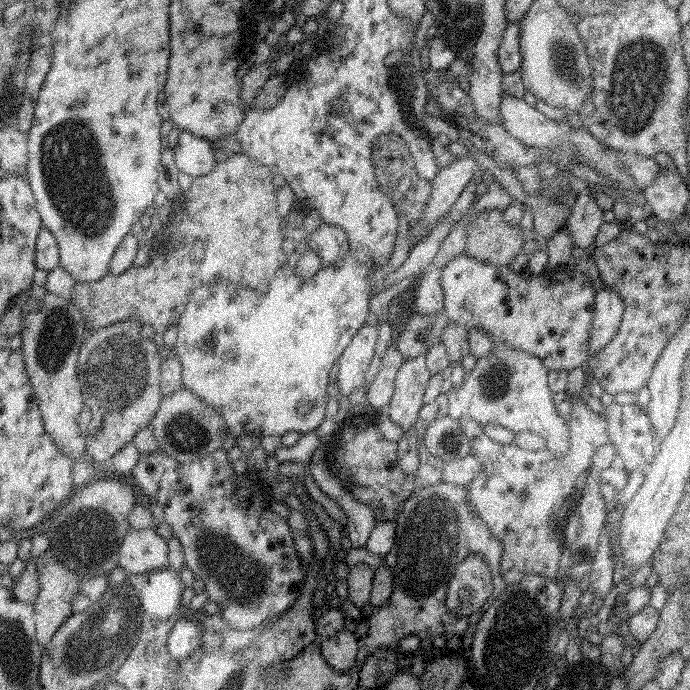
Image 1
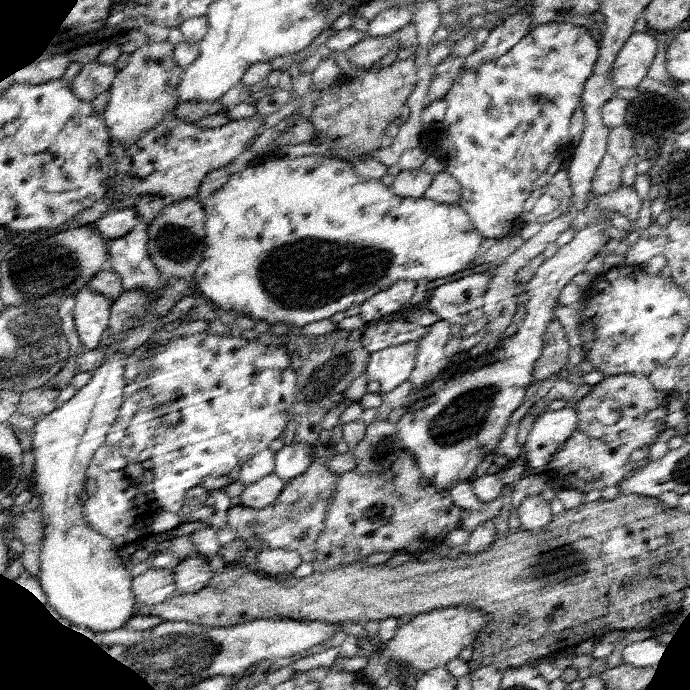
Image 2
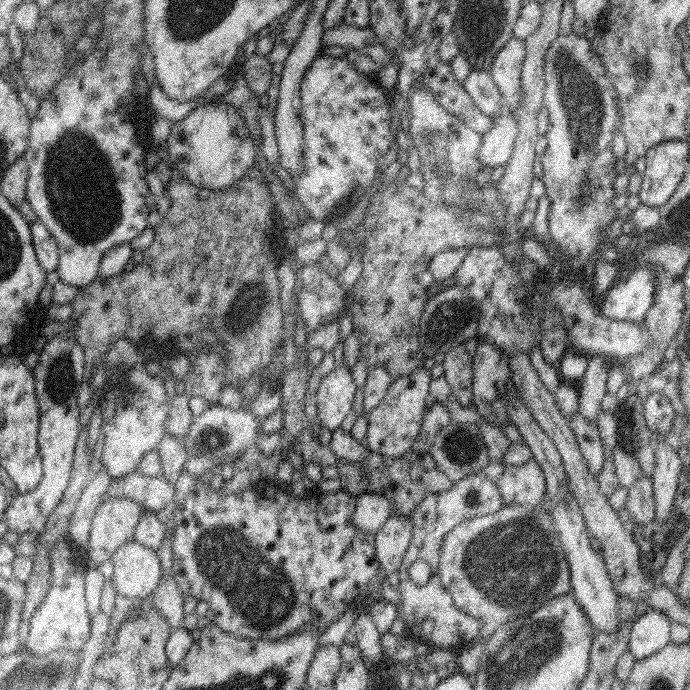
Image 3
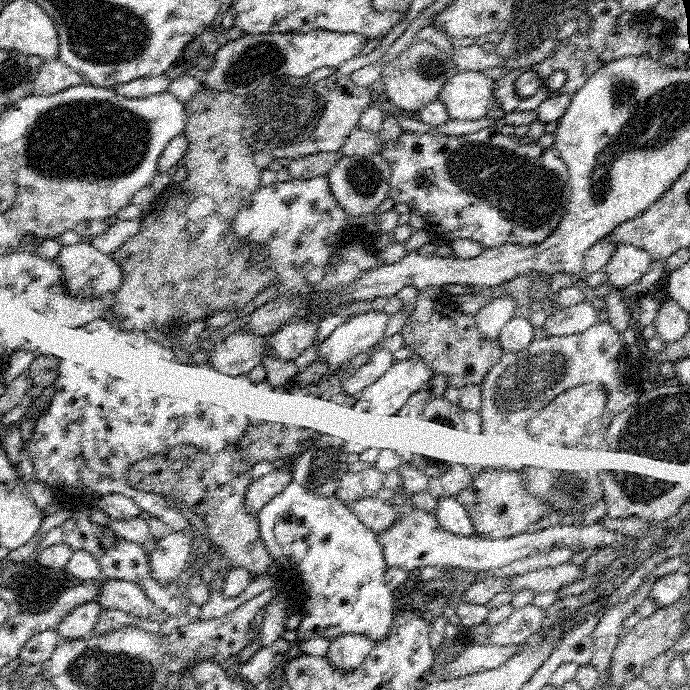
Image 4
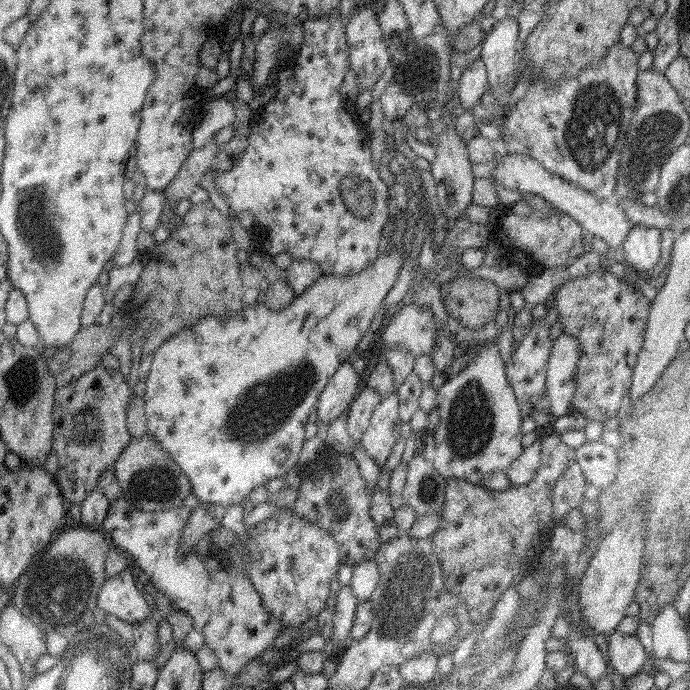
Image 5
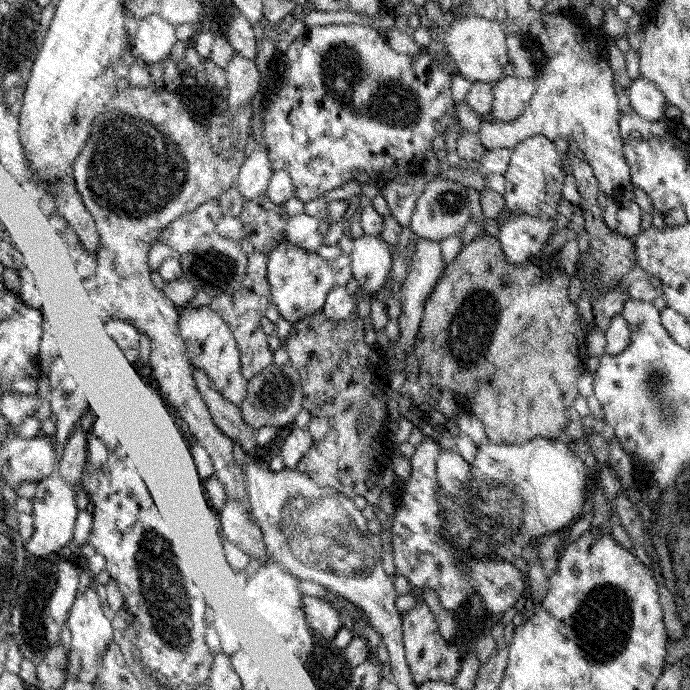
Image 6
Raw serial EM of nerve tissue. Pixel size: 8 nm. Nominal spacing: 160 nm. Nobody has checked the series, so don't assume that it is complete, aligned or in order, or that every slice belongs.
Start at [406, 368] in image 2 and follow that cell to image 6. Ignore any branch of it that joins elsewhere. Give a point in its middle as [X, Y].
[298, 280]

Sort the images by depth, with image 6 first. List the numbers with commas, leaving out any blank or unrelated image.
6, 3, 4, 1, 5, 2

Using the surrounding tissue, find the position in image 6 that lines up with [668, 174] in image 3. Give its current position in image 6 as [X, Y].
[82, 613]

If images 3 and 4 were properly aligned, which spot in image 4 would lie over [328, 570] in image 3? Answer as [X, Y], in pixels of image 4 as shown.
[530, 270]

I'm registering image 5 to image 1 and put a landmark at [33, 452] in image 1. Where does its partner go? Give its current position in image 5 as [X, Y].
[9, 511]

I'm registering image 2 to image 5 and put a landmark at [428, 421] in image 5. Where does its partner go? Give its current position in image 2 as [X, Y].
[432, 386]

